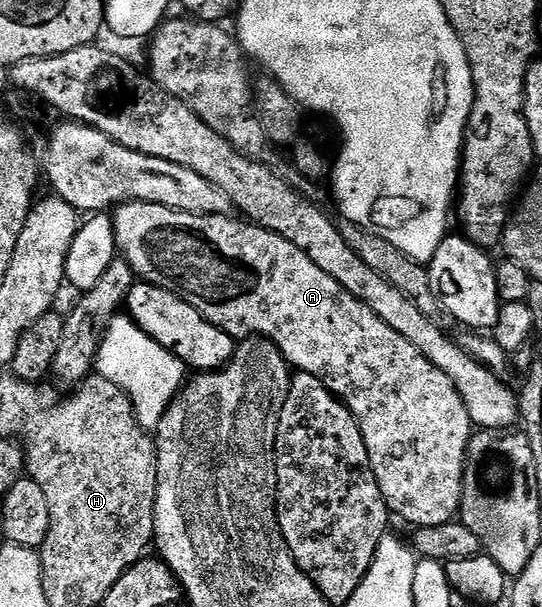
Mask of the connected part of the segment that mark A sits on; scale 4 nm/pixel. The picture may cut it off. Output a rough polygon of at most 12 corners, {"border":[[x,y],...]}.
{"border":[[140,200],[143,283],[354,414],[393,517],[453,523],[454,382],[294,242]]}

